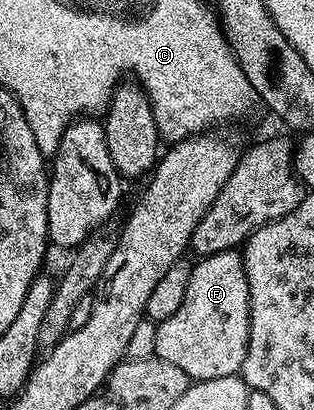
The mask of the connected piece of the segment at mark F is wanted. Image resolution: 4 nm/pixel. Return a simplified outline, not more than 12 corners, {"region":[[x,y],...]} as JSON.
{"region":[[243,258],[189,275],[155,356],[192,382],[242,370],[251,326]]}

